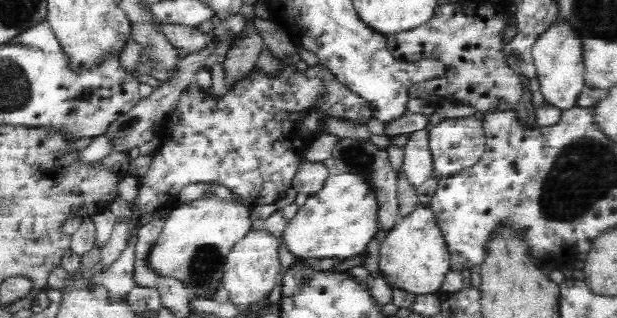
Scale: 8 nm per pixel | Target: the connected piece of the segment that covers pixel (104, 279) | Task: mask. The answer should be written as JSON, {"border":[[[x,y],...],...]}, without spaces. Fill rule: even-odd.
{"border":[[[133,227],[128,248],[119,255],[119,258],[111,266],[93,276],[94,282],[101,284],[108,290],[109,299],[125,299],[129,289],[135,285],[133,283],[133,264],[136,236]]]}

